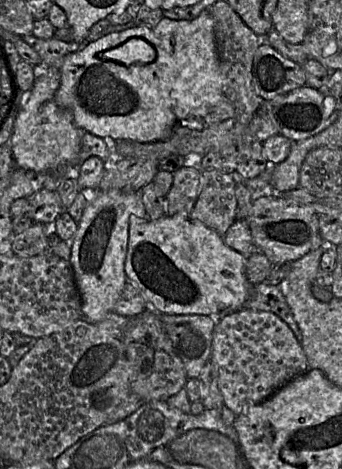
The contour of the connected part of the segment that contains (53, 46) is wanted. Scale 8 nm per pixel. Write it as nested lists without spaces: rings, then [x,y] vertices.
[[[32,34],[22,36],[22,39],[38,53],[41,64],[47,69],[56,67],[60,70],[63,58],[69,53],[79,51],[84,46],[74,41],[61,41],[55,37],[40,39]]]

